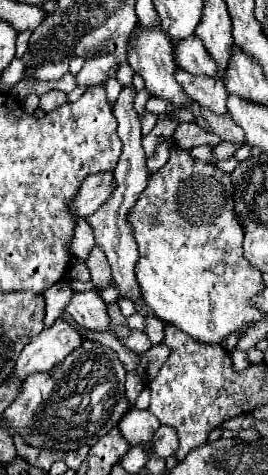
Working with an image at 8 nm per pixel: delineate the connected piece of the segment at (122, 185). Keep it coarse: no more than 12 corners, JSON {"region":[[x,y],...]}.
{"region":[[136,90],[114,104],[116,190],[88,216],[124,298],[144,304],[128,214],[148,186]]}

